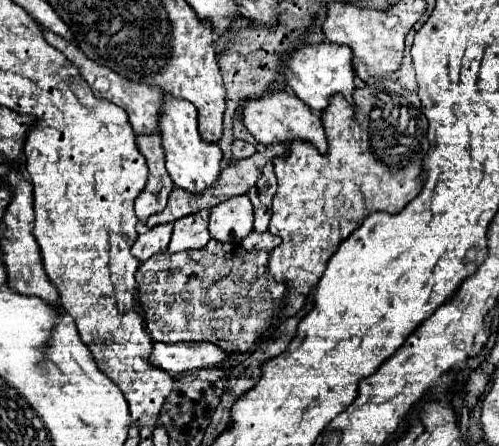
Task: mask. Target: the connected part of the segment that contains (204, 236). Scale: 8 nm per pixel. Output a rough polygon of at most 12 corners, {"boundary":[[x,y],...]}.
{"boundary":[[208,210],[176,220],[168,252],[204,248]]}

